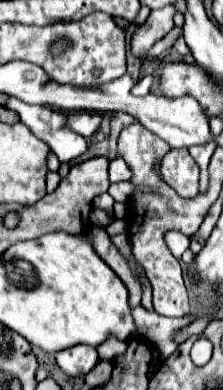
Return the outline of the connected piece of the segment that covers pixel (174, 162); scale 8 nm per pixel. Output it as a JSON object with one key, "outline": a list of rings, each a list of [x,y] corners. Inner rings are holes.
{"outline":[[[171,149],[161,161],[161,175],[185,199],[199,193],[199,167],[187,149]]]}

